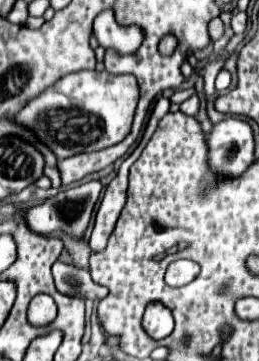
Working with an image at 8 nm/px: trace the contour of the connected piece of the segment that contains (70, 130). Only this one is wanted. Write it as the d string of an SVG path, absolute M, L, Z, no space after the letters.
M85 70L85 72L67 74L65 78L55 82L41 96L37 96L35 100L29 102L25 106L25 110L21 110L17 120L23 122L25 126L29 126L31 130L35 130L39 140L45 142L59 160L63 160L63 158L69 158L69 156L75 156L81 152L95 152L95 150L121 142L131 130L137 102L139 102L139 86L131 74L115 76L115 74L109 74L107 70L103 70L103 72Z

